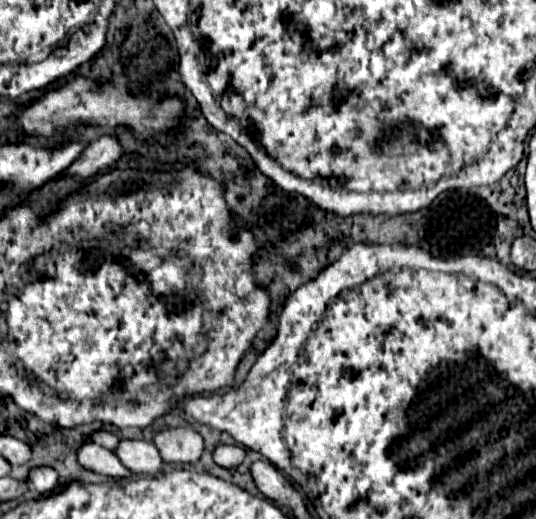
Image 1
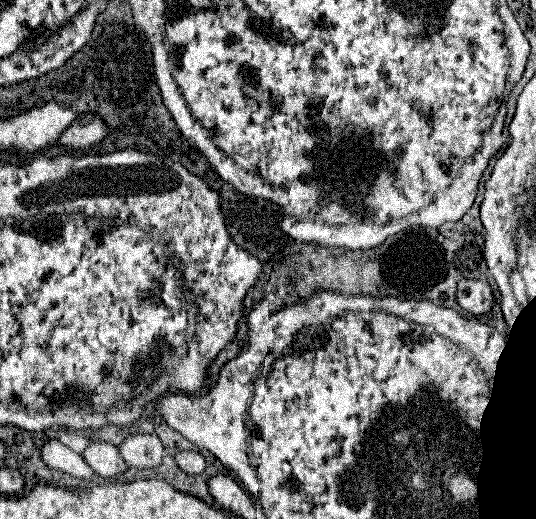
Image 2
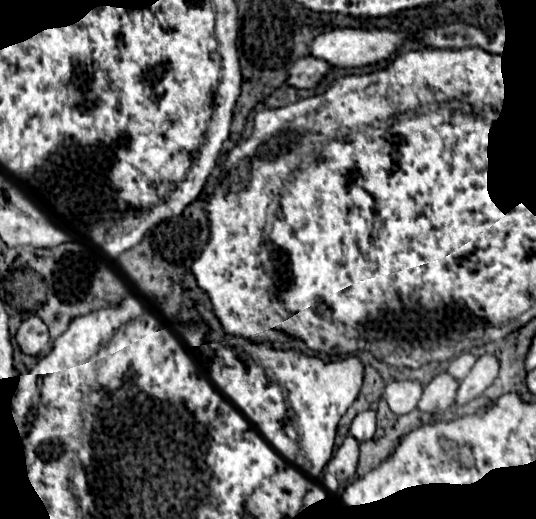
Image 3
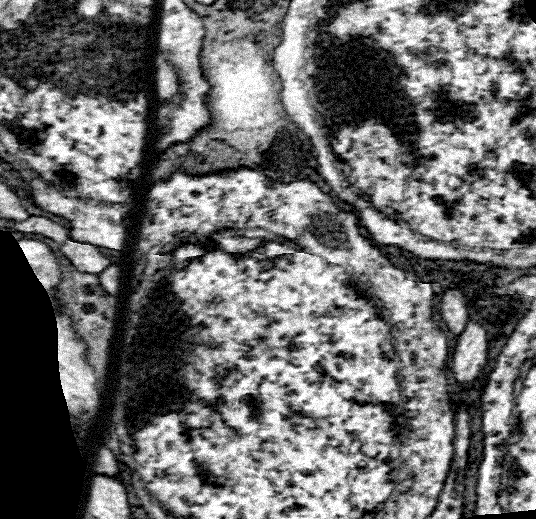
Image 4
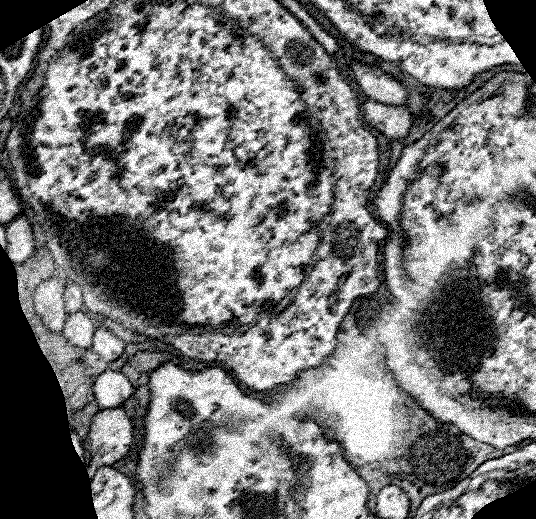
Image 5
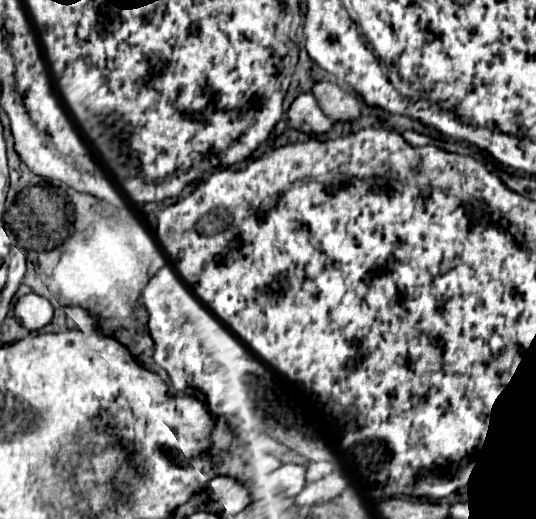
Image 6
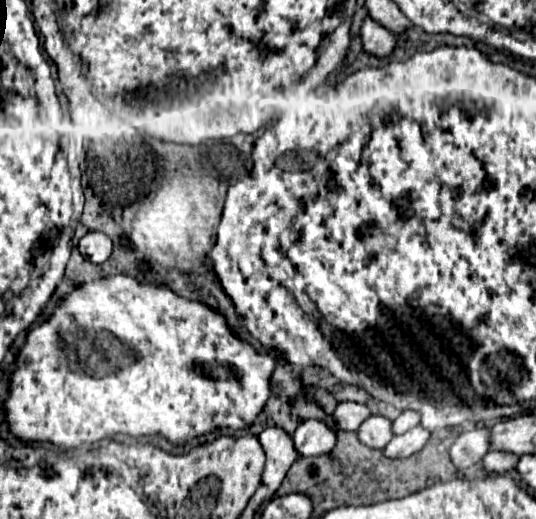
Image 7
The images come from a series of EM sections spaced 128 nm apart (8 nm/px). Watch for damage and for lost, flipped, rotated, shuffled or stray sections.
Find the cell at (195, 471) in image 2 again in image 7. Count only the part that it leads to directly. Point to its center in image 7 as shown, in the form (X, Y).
(314, 438)

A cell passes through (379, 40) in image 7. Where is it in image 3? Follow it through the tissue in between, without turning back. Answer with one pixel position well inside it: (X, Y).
(308, 72)

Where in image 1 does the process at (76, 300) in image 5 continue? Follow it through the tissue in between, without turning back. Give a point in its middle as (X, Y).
(109, 441)

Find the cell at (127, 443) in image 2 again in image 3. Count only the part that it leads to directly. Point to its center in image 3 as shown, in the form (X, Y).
(402, 398)

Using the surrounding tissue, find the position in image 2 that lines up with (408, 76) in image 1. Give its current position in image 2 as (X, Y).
(373, 112)

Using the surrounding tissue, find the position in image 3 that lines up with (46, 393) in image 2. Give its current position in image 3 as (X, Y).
(482, 299)

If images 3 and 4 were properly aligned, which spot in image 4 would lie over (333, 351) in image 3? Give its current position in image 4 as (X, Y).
(153, 267)

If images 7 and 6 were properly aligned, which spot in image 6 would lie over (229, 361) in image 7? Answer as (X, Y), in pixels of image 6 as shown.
(157, 440)

